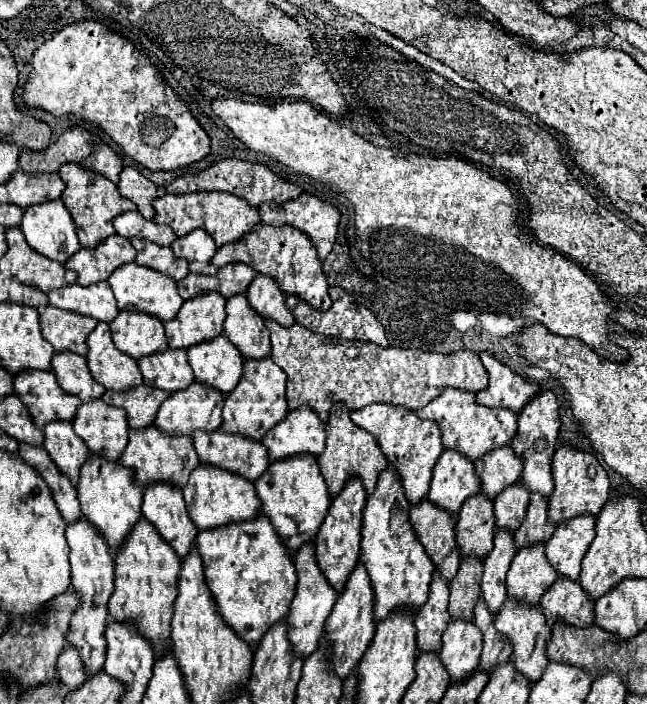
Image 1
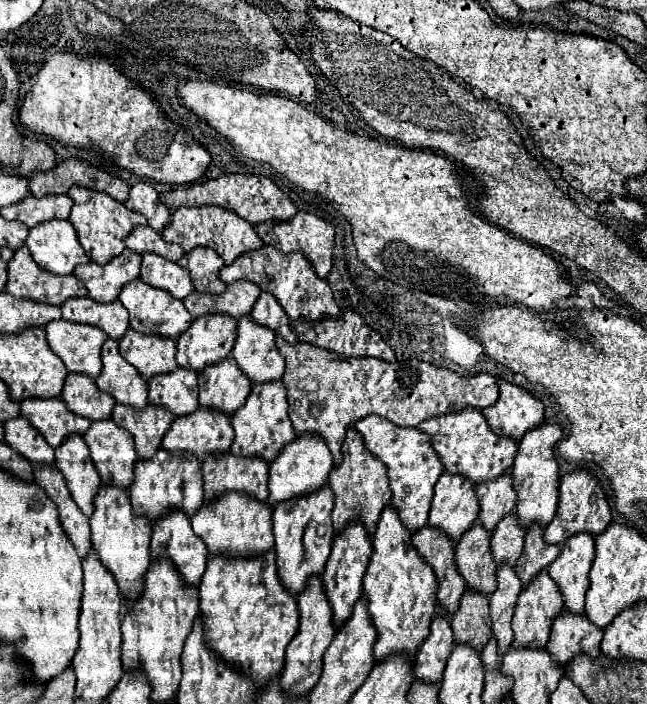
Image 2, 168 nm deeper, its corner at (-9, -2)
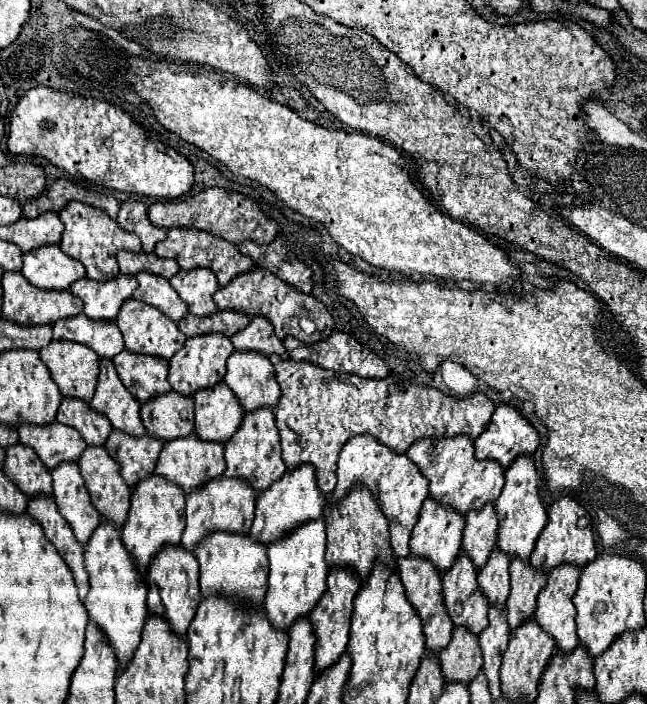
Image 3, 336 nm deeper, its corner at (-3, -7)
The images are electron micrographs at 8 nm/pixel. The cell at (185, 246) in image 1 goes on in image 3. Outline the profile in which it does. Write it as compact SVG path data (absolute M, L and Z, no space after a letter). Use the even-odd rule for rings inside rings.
M209 268L179 270L169 282L177 290L181 300L189 306L191 314L209 316L217 310L217 304L213 302L213 292L219 288L219 284L217 276Z

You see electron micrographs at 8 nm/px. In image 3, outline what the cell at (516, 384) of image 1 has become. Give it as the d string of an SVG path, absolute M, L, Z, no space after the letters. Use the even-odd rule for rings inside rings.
M499 404L485 432L475 440L477 458L495 458L507 468L519 454L533 454L539 432L513 406Z

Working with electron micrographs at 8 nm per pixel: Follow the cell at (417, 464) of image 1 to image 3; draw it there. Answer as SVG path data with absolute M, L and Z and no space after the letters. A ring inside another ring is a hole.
M357 434L345 442L341 448L339 460L337 460L337 486L333 492L333 498L339 500L347 494L351 484L363 482L367 488L371 488L373 496L377 498L383 514L389 520L389 532L391 532L391 548L395 556L407 556L409 554L409 540L411 530L419 520L419 510L423 500L429 494L427 478L419 472L419 468L409 460L405 452L397 454L391 448L383 446L379 440L375 440L371 434Z

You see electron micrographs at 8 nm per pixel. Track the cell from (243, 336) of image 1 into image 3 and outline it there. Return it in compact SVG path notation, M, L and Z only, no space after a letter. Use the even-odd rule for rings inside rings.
M235 350L233 356L227 358L227 374L223 380L229 388L233 388L245 412L263 406L273 408L279 400L281 390L267 354Z

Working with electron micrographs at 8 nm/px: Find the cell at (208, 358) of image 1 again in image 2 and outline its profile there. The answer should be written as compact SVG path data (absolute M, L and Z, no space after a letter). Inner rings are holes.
M233 357L199 373L199 405L233 415L245 405L251 393L251 381L241 373Z

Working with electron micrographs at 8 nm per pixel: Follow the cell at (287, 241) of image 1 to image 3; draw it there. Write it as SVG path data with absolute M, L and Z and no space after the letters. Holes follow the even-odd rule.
M257 268L251 272L243 272L243 276L235 276L227 286L219 286L219 290L213 294L215 304L225 310L233 308L245 314L261 314L269 318L275 326L275 334L283 340L285 336L295 336L303 344L313 344L317 340L323 340L334 329L334 320L325 306L315 300L311 294L303 294L299 288L293 288L291 284L277 278L273 272ZM310 321L314 325L314 332L309 334Z

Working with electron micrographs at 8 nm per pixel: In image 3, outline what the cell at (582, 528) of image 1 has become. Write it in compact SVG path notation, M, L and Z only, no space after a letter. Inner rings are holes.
M561 564L555 566L549 572L547 584L543 592L537 596L537 610L535 610L535 620L543 626L545 632L549 632L557 640L557 648L561 650L573 650L579 644L577 632L575 632L575 606L573 606L573 596L577 592L577 582L579 582L581 568L575 564Z

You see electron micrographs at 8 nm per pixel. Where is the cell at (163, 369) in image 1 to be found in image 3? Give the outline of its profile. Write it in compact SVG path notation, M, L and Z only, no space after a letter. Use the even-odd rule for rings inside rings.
M175 390L153 396L141 406L141 420L155 438L175 440L193 432L193 398Z

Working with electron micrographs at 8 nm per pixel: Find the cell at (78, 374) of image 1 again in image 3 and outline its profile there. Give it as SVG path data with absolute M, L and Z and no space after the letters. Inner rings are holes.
M63 398L55 420L79 430L79 434L85 438L85 442L93 444L93 446L105 444L105 440L111 432L111 422L107 422L107 416L95 412L81 398Z

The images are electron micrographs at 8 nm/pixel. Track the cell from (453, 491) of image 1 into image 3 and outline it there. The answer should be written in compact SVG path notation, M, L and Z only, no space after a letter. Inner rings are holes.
M427 498L423 502L421 514L419 514L419 522L413 528L413 536L411 536L411 552L415 556L423 556L423 558L431 558L433 564L443 572L447 570L455 558L461 552L461 538L463 538L463 528L465 528L465 518L461 512L457 512L455 508L449 508L447 504L441 504L433 498Z

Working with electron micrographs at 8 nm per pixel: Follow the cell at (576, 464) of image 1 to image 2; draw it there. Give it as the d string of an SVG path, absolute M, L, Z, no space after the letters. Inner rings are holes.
M585 469L569 473L561 479L559 485L559 505L557 505L557 513L553 517L553 521L545 527L543 531L543 541L557 545L557 543L565 543L573 533L589 533L589 535L599 535L607 529L607 525L611 523L611 511L609 511L609 503L607 497L599 485L599 481Z

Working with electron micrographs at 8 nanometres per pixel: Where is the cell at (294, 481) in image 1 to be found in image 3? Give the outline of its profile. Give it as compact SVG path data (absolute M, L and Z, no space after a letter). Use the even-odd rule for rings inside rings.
M309 520L289 530L283 538L267 546L269 554L269 588L265 594L265 612L275 628L287 630L295 618L307 616L325 592L327 562L325 562L325 522Z

